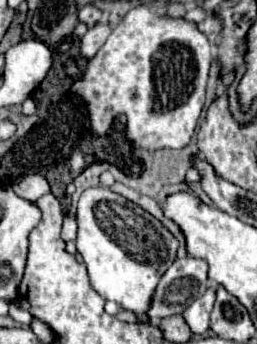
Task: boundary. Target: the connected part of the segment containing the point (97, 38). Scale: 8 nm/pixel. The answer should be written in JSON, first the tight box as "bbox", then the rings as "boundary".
{"bbox":[80,24,112,60],"boundary":[[[96,24],[94,28],[90,28],[80,42],[80,58],[90,60],[104,46],[110,32],[112,32],[112,28],[108,24]]]}

